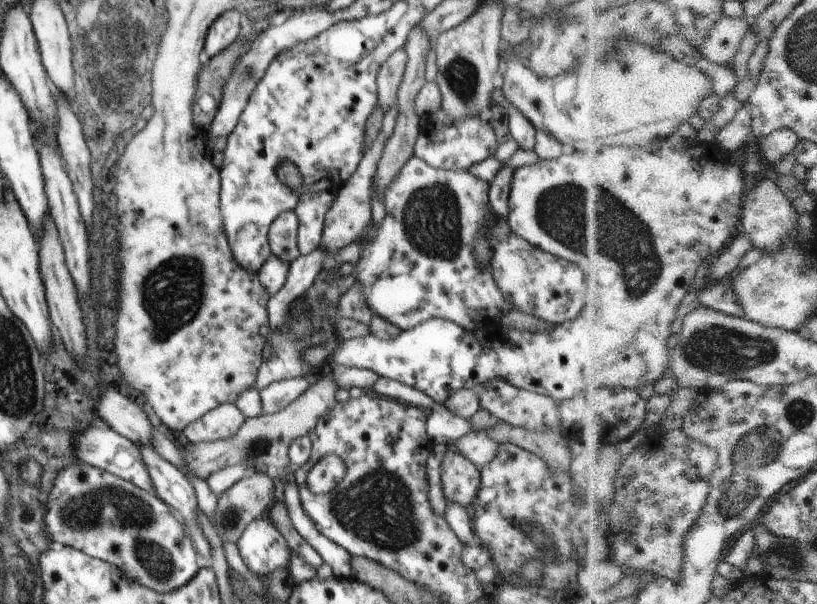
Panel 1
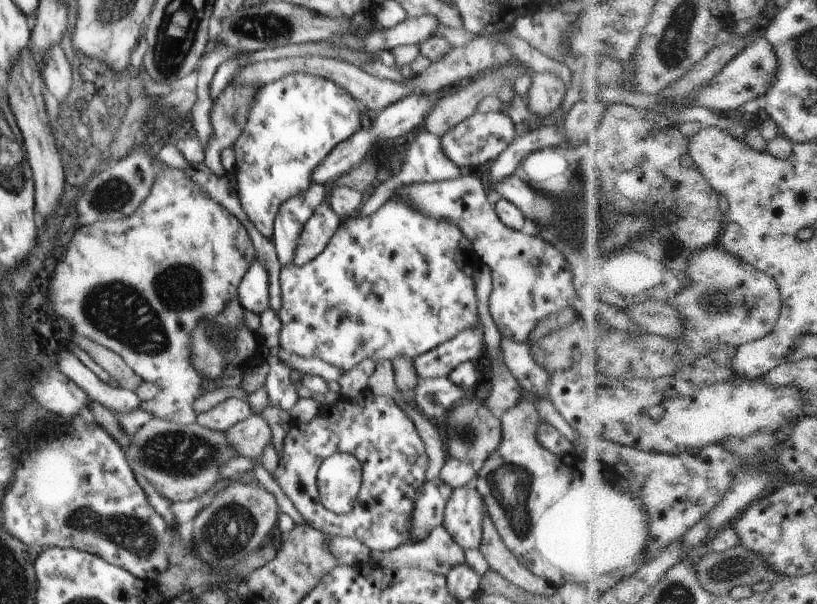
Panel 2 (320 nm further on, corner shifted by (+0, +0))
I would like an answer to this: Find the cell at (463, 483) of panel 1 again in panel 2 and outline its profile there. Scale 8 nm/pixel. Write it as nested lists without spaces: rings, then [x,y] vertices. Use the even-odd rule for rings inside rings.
[[[473,484],[452,489],[450,500],[444,506],[441,526],[463,550],[478,549],[482,542],[484,506],[480,492]]]

